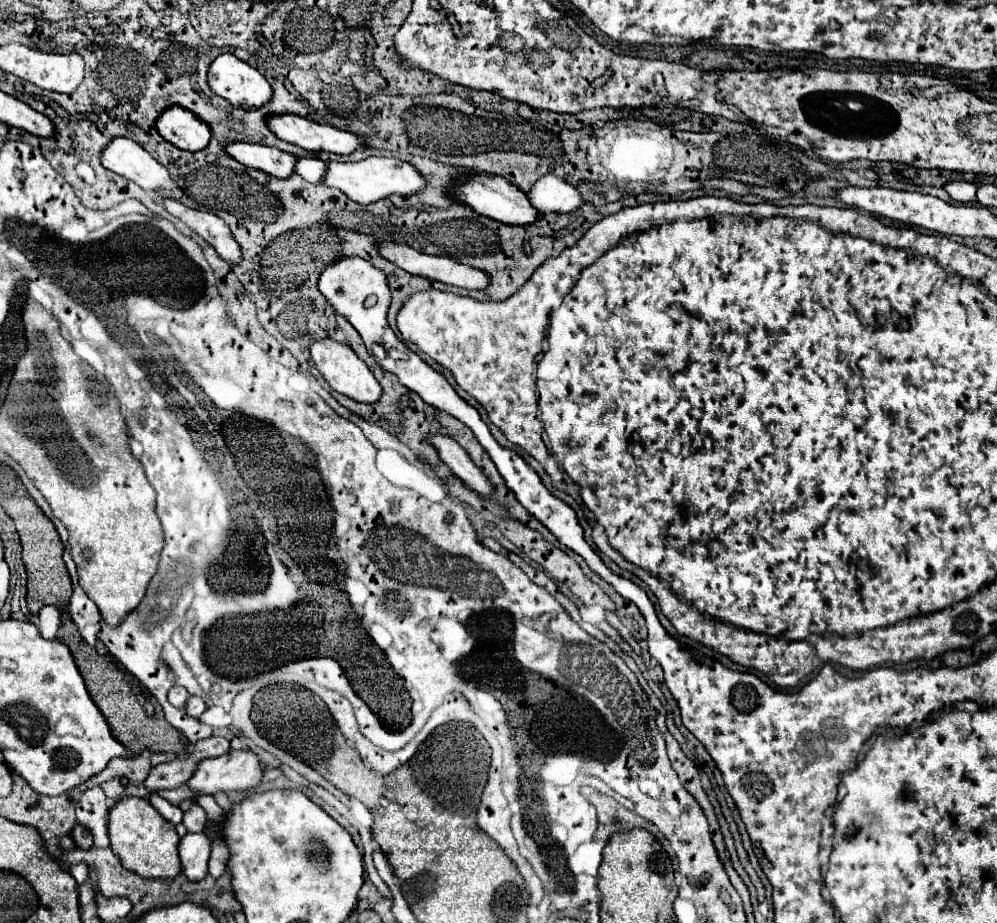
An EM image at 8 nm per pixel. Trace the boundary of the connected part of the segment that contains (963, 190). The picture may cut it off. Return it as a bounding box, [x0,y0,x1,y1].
[945,180,975,202]

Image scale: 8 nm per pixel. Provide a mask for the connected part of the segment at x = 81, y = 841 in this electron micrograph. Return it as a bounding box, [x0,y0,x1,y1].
[71,826,93,850]

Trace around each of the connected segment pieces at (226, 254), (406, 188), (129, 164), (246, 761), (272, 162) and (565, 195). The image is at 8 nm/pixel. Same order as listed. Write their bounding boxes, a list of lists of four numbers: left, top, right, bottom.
[[165,198,241,264],[323,158,429,204],[101,138,177,190],[185,750,263,796],[227,142,297,178],[527,174,583,214]]

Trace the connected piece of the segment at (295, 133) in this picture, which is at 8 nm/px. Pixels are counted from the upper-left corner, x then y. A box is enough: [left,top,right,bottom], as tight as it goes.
[267,114,367,154]

